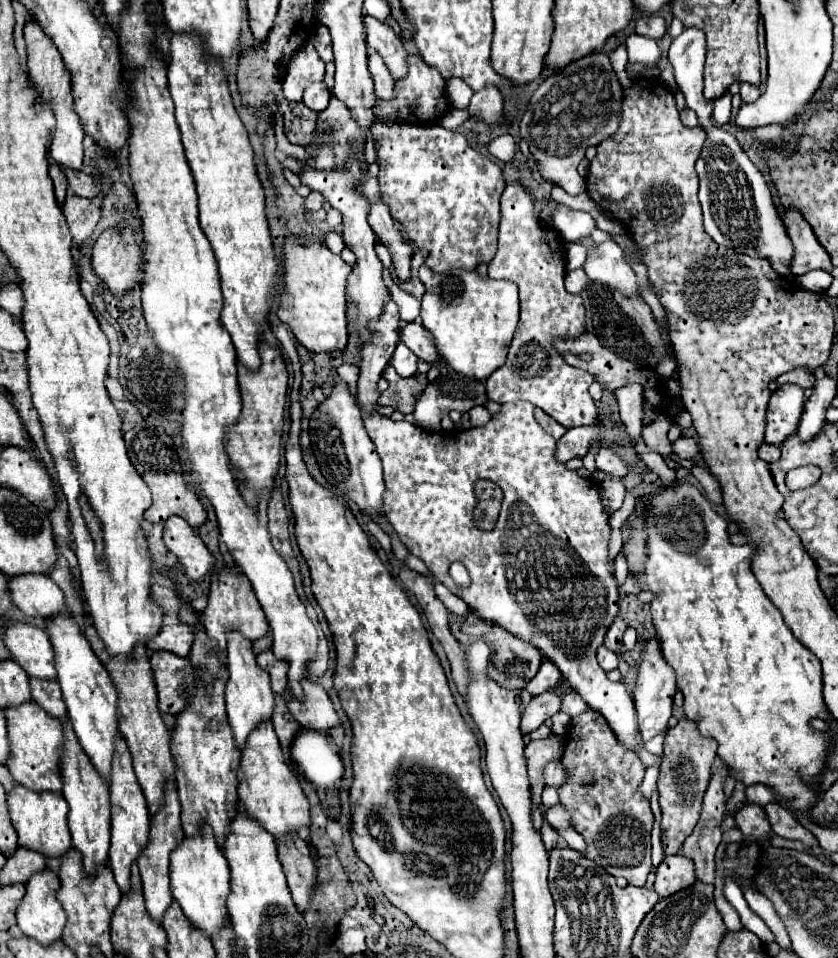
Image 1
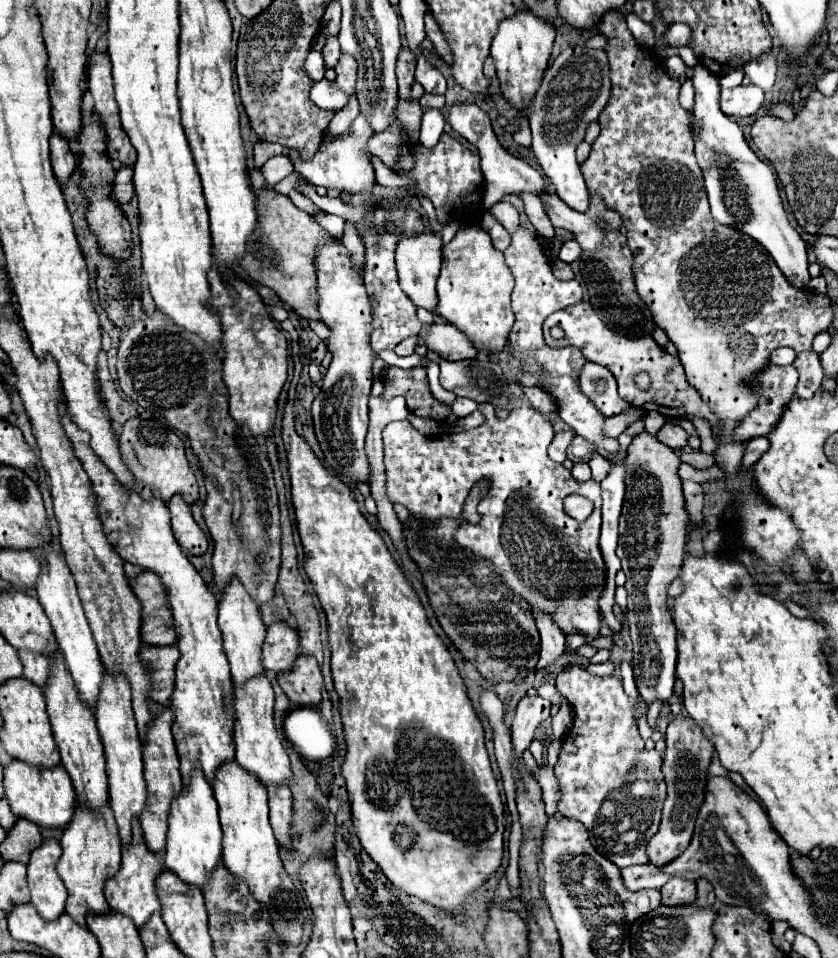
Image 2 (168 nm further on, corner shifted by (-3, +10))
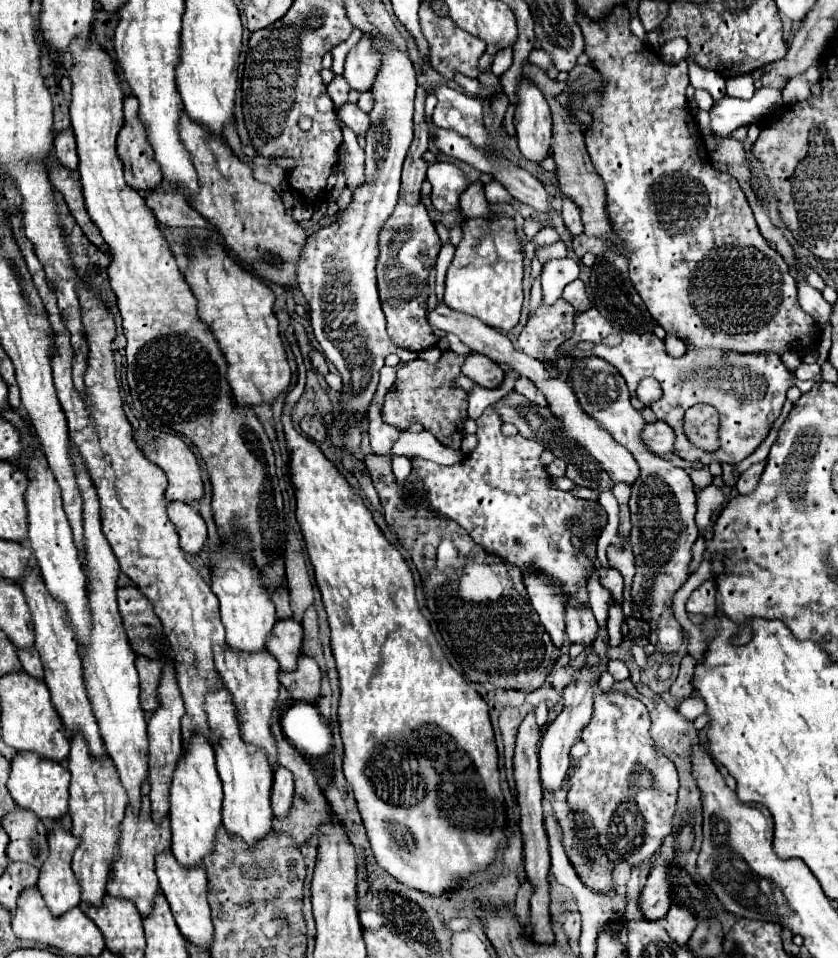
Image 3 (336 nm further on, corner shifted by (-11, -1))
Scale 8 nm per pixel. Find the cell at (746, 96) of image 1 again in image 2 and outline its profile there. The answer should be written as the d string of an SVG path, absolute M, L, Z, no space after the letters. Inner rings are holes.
M768 54L766 58L760 58L760 62L748 62L744 66L744 74L750 78L752 84L760 86L762 90L772 90L776 80L776 58Z

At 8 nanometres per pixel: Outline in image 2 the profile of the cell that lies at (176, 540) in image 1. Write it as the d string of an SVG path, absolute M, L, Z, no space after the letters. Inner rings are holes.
M176 494L166 504L172 514L172 530L178 544L192 556L202 556L208 550L208 538L194 522L190 506Z

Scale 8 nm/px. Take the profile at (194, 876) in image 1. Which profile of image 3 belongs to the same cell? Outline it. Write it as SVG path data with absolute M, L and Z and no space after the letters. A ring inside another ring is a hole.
M194 737L192 745L182 751L176 763L170 787L170 821L172 821L172 851L178 863L192 867L204 861L214 849L216 829L222 823L222 783L214 765L214 749L204 737Z

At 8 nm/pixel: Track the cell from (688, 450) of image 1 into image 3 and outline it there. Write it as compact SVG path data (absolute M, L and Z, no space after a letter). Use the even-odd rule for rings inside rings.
M664 421L646 423L646 429L644 433L640 433L640 437L644 437L644 445L648 445L652 453L672 453L676 439L674 431Z

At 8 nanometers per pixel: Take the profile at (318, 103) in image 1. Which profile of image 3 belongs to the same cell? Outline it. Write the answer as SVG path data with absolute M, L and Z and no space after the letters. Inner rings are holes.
M344 105L340 111L338 111L338 117L358 135L358 137L366 137L368 133L368 113L364 113L362 109L358 109L358 105Z

